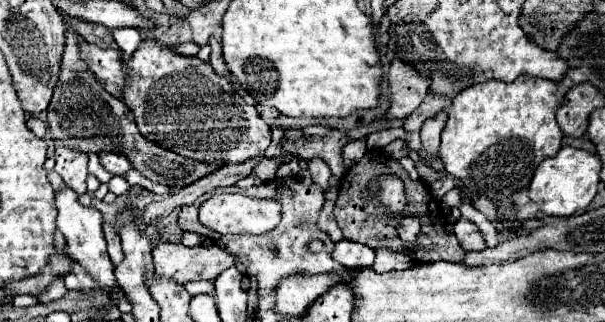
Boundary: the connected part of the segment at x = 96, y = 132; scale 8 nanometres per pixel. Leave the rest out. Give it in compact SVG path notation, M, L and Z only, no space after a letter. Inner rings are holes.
M75 31L65 33L65 53L61 63L61 75L55 85L55 93L51 99L51 105L47 109L47 121L49 131L55 141L67 143L67 147L83 151L83 153L99 153L99 151L117 151L125 155L131 165L143 173L147 179L157 181L167 187L187 187L201 177L217 171L221 165L207 165L201 161L191 161L187 157L181 157L173 151L167 151L151 141L147 141L139 131L135 121L129 119L129 109L125 103L117 97L111 97L95 79L91 71L87 71L85 63L79 55L77 39L79 35Z

